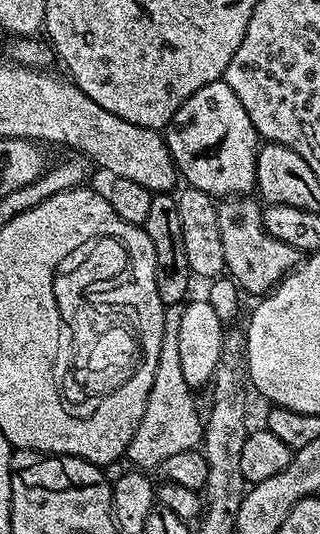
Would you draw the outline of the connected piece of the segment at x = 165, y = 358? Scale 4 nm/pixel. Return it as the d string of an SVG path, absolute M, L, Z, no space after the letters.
M167 305L164 319L164 339L160 343L160 359L156 359L156 375L152 375L152 391L148 391L148 403L144 403L144 415L140 415L140 423L128 443L124 457L130 460L135 470L157 470L171 455L179 451L198 449L202 444L202 431L204 417L198 414L198 405L194 402L195 394L184 383L184 370L180 368L180 351L176 347L176 338L180 335L180 319L182 318L182 305Z

